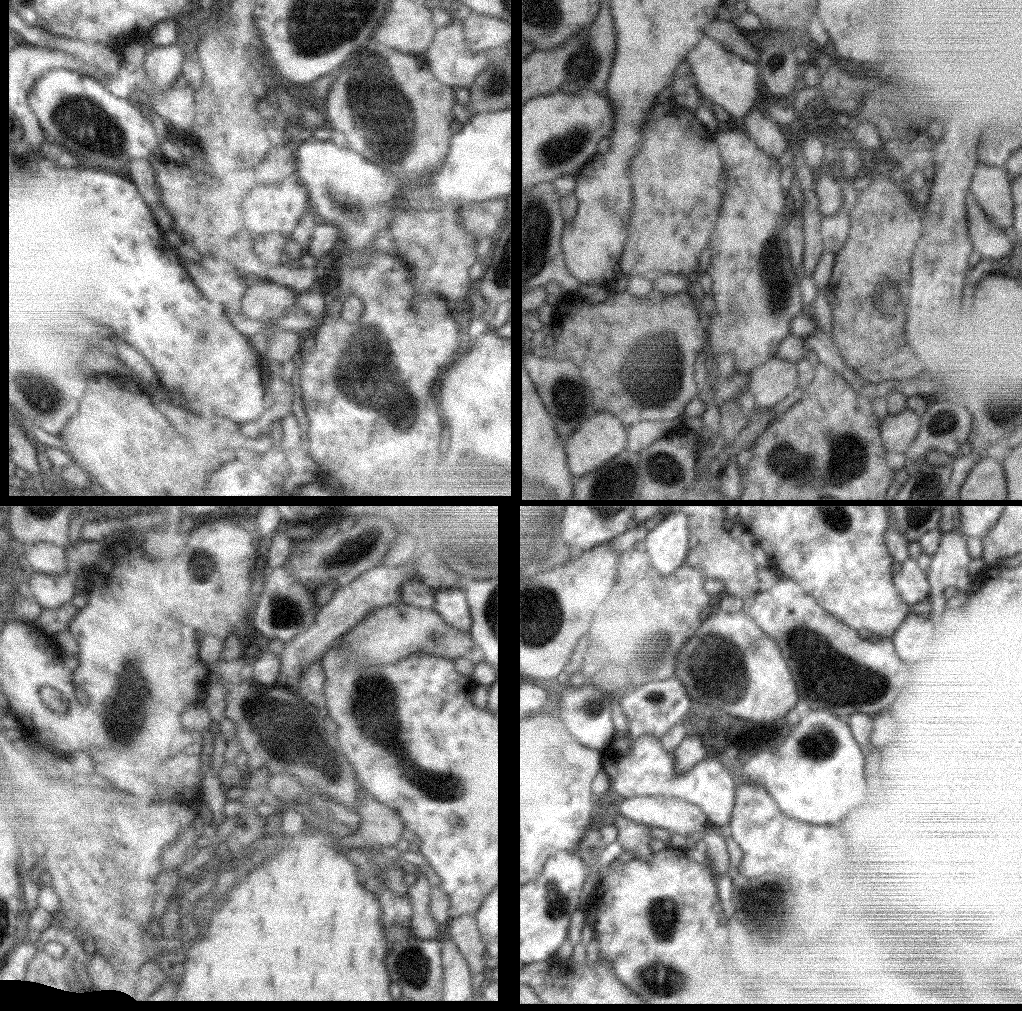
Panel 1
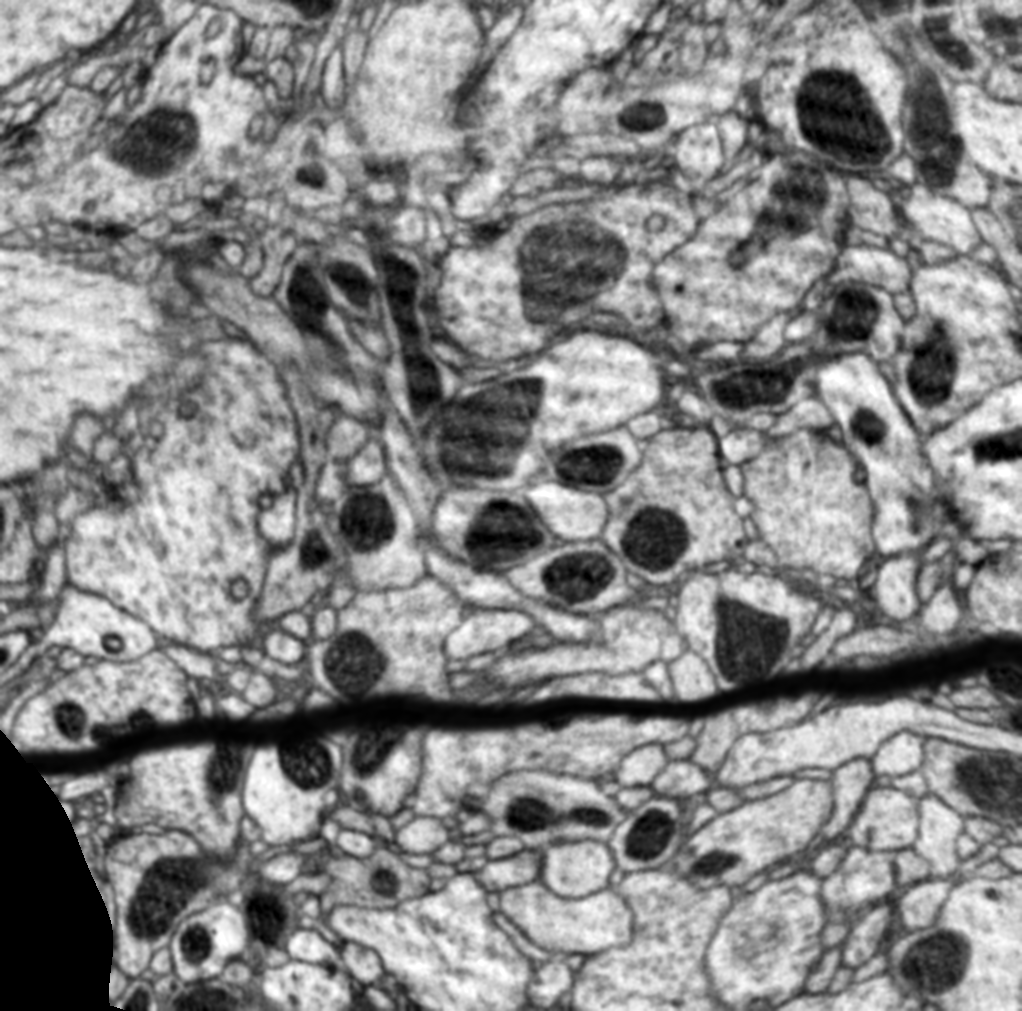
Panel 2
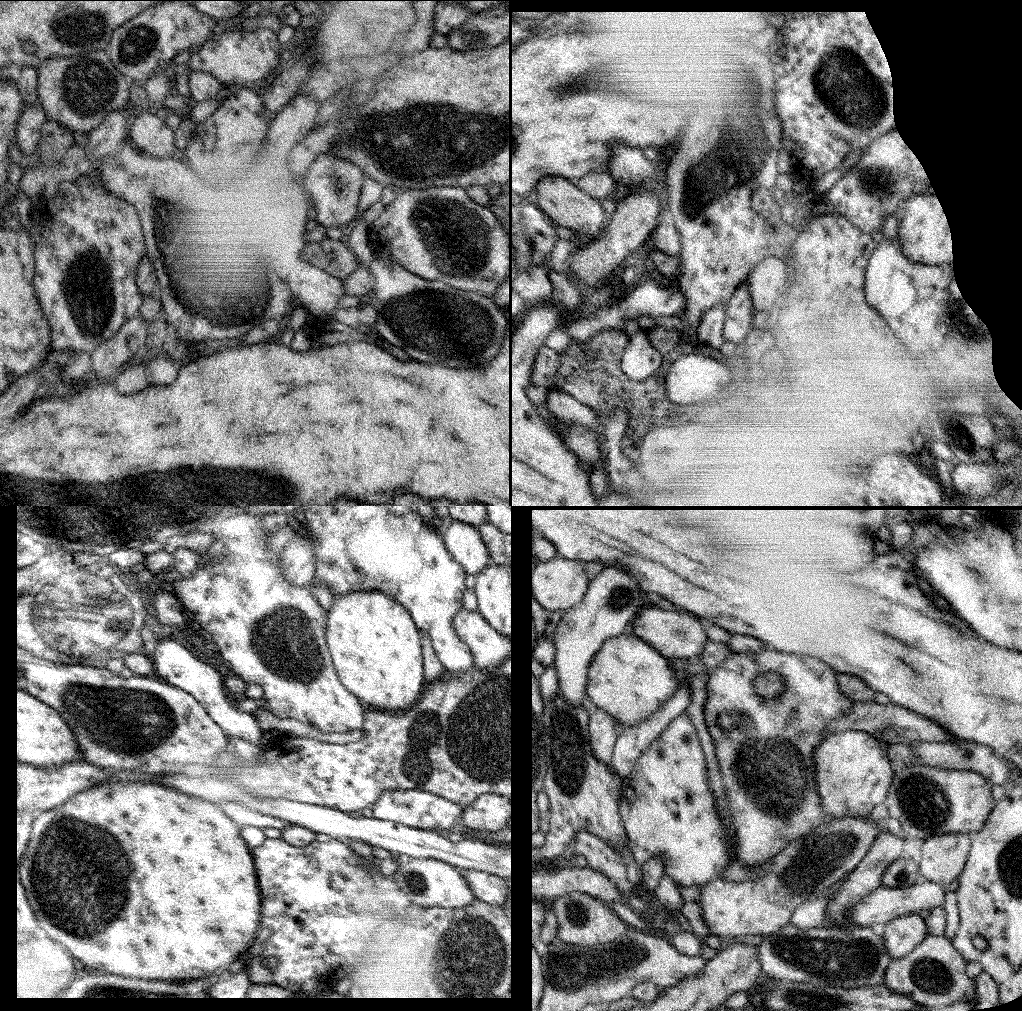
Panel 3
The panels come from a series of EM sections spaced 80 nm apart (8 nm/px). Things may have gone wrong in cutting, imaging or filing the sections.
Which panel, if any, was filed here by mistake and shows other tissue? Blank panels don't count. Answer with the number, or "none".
3

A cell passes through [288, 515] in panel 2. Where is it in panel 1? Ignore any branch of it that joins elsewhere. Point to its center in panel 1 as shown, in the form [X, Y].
[528, 700]

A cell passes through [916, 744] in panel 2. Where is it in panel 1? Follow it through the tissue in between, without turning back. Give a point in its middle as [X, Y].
[991, 185]

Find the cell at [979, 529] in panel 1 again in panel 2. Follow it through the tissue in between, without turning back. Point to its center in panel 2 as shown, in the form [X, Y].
[578, 869]

